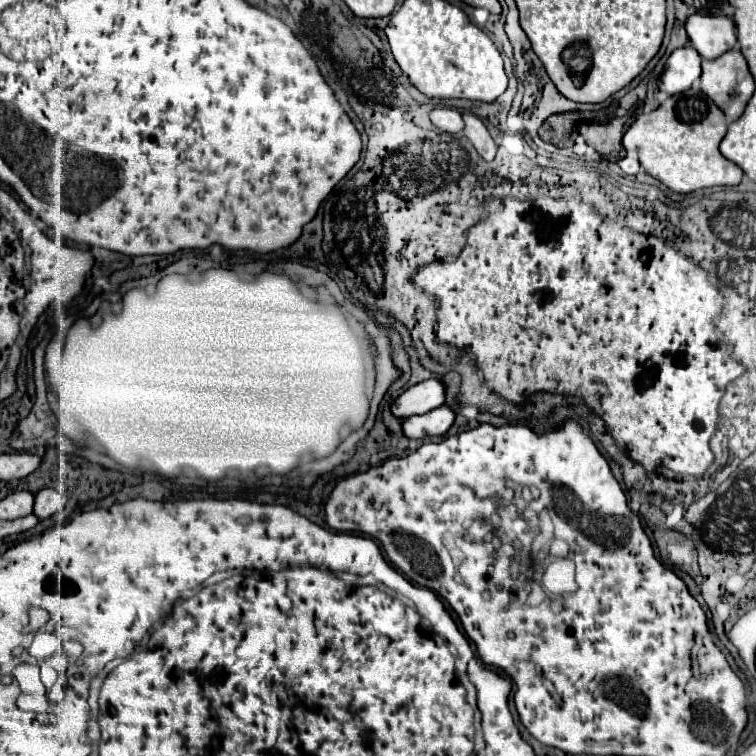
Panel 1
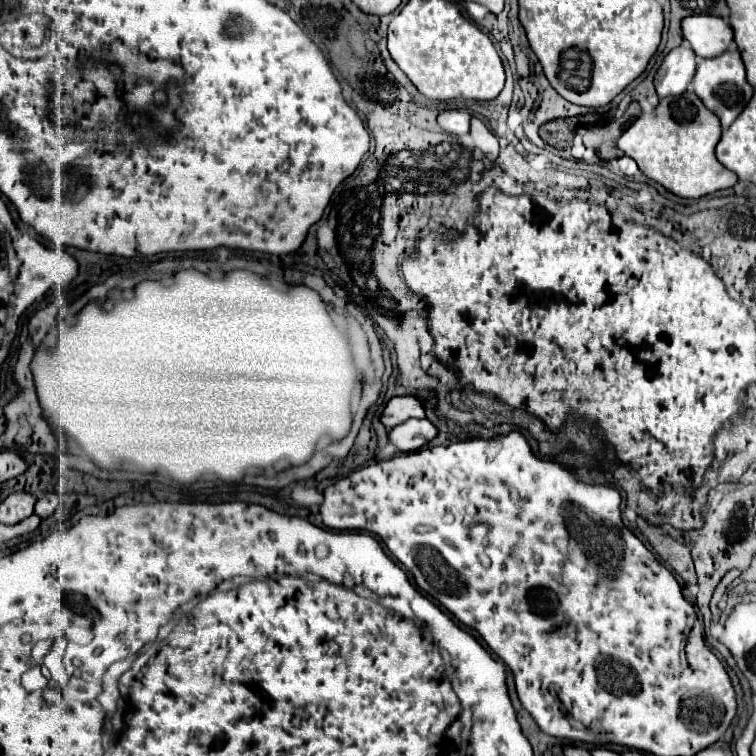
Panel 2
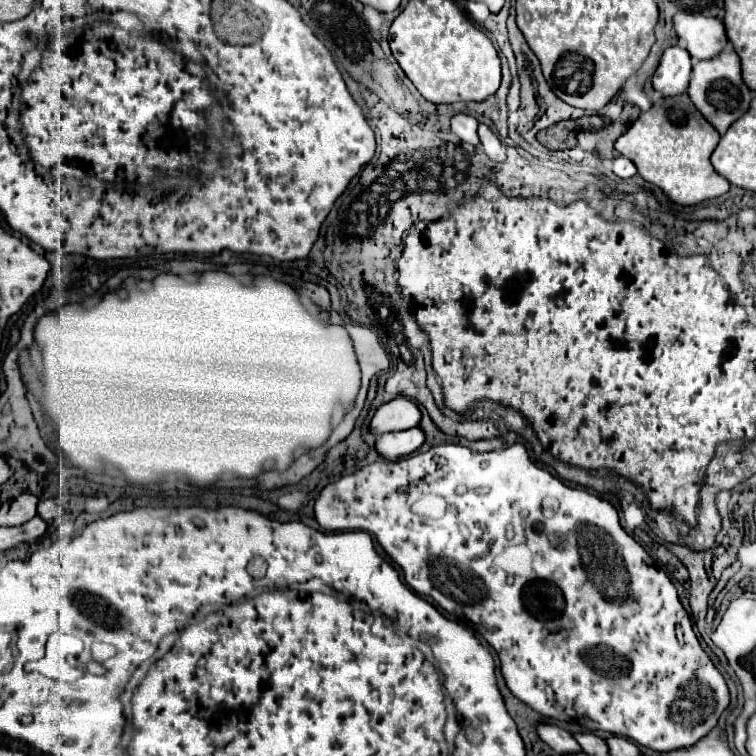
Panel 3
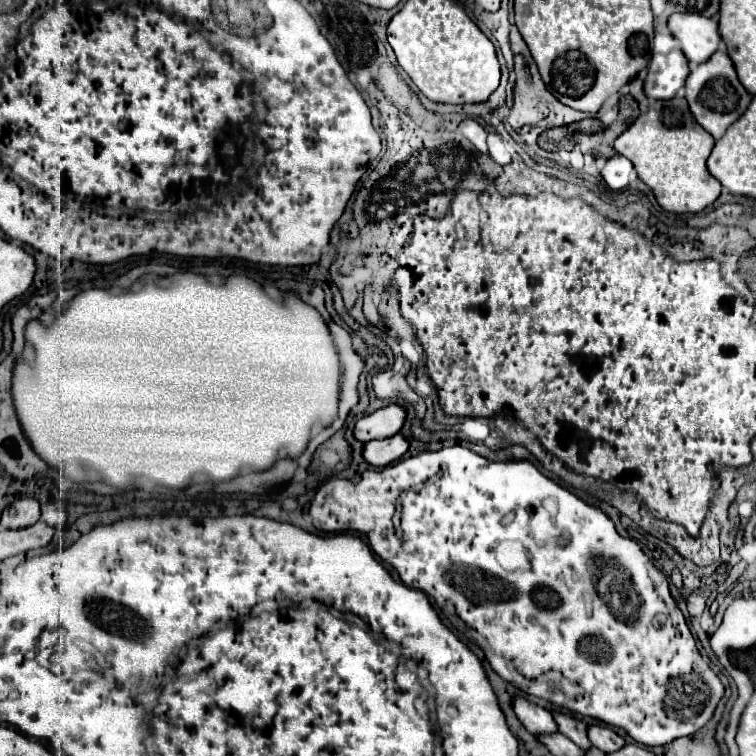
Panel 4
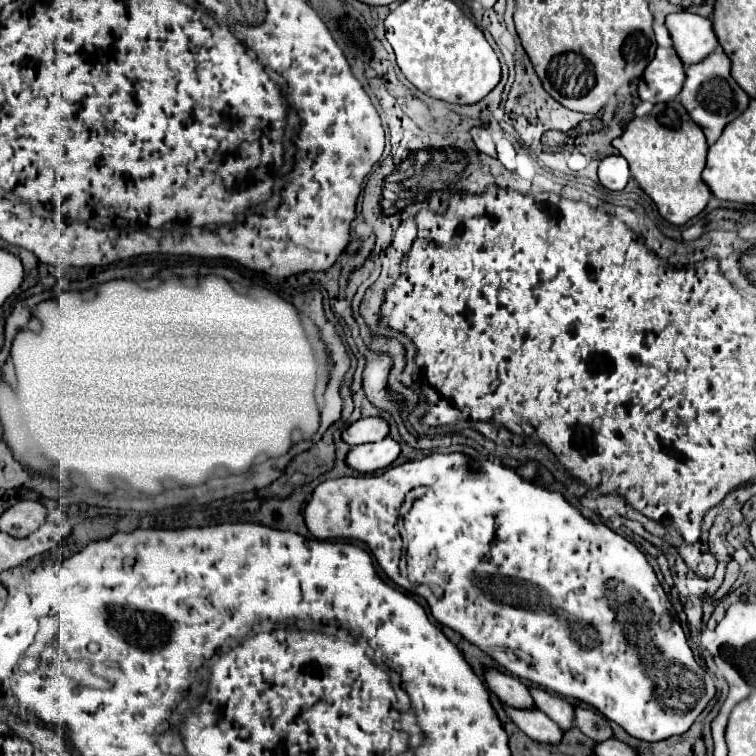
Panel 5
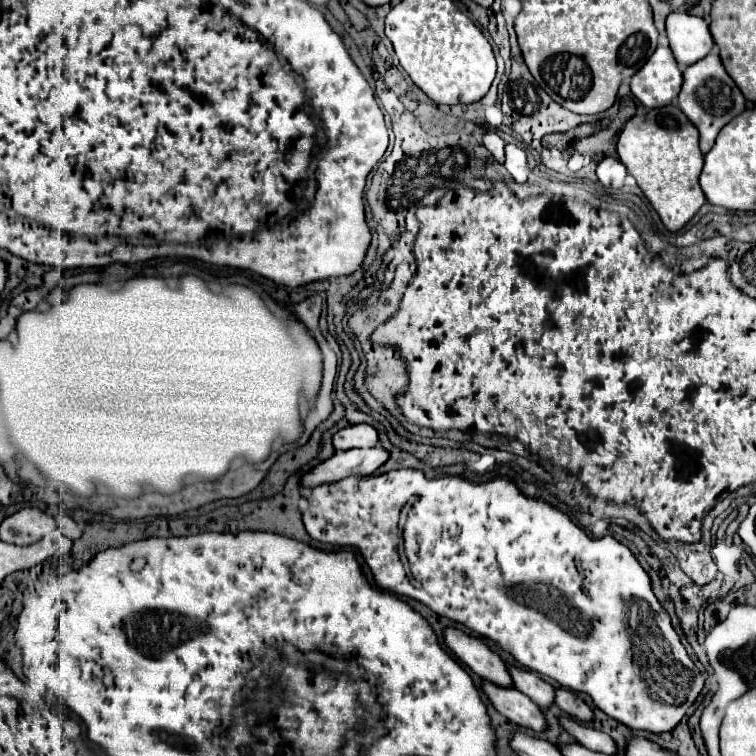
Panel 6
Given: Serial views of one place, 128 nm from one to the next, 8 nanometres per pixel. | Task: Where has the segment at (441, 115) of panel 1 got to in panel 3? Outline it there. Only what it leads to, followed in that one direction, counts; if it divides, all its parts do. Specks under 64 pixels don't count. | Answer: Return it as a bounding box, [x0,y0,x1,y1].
[452,114,480,146]

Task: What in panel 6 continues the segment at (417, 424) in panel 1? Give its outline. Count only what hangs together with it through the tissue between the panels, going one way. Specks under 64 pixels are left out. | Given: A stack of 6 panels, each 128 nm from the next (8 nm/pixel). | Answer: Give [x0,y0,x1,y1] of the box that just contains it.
[300,446,390,488]

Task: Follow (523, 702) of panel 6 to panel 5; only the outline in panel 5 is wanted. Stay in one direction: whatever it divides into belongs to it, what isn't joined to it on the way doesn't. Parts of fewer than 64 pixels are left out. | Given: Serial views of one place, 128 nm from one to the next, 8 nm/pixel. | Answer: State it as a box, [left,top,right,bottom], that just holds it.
[504,704,562,744]

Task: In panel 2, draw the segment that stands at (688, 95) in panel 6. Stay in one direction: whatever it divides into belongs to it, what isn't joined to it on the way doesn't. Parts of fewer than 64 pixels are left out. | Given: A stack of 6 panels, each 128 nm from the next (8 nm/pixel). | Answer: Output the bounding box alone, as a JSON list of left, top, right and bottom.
[692,50,754,130]

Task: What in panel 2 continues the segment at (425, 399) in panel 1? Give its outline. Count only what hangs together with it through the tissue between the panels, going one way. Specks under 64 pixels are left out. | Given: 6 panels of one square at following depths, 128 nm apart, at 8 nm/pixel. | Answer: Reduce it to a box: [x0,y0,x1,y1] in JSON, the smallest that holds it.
[380,396,426,430]

